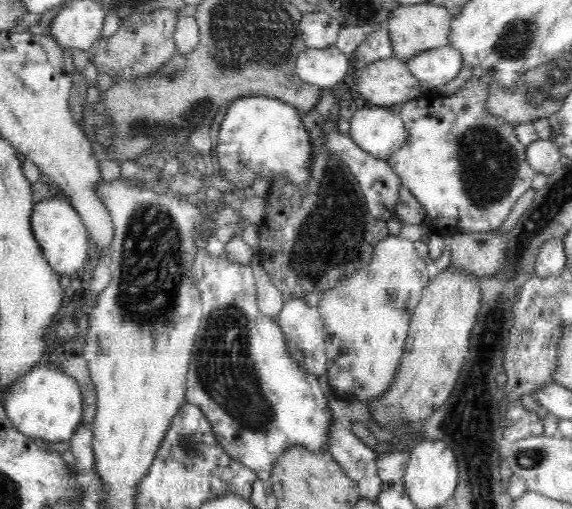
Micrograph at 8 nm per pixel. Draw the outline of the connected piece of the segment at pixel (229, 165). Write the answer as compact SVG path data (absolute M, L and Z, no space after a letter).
M250 95L236 99L229 104L218 133L219 140L217 140L215 152L217 152L219 162L215 168L238 188L245 186L249 190L257 178L274 178L276 175L286 178L297 188L305 188L309 184L313 153L312 140L303 125L300 113L292 105L269 96Z

